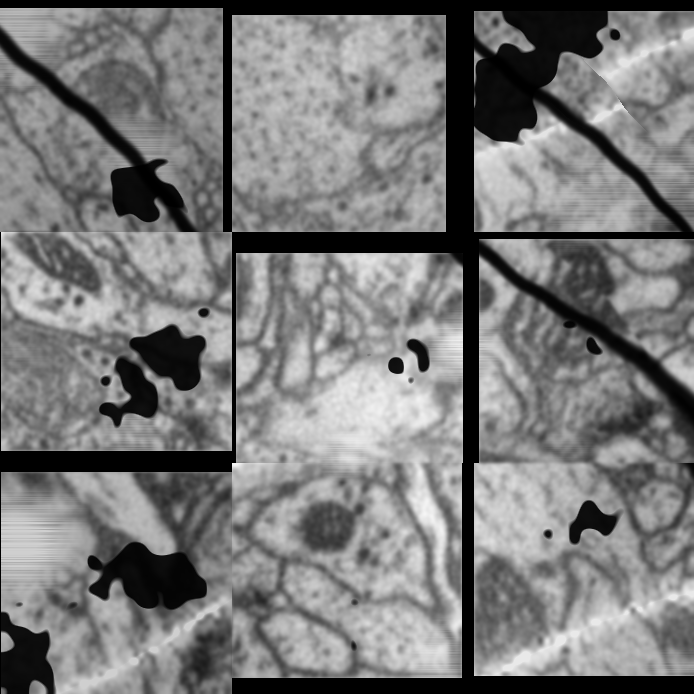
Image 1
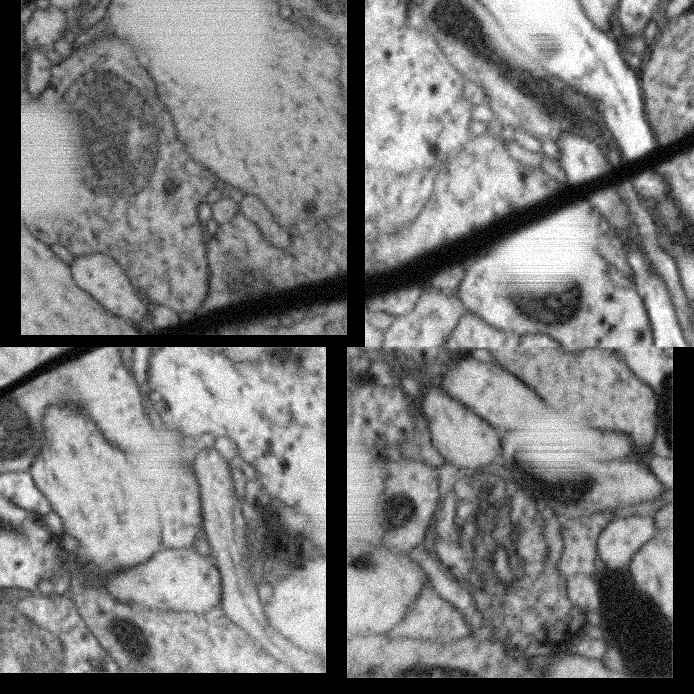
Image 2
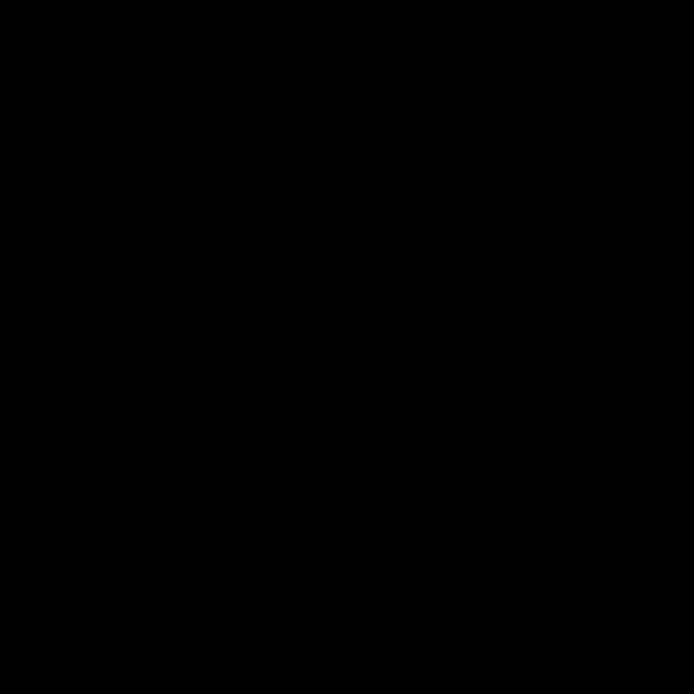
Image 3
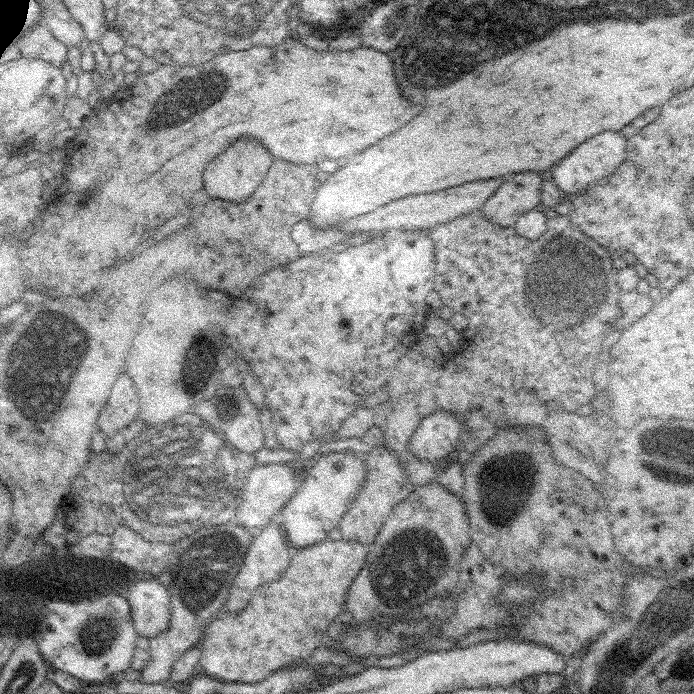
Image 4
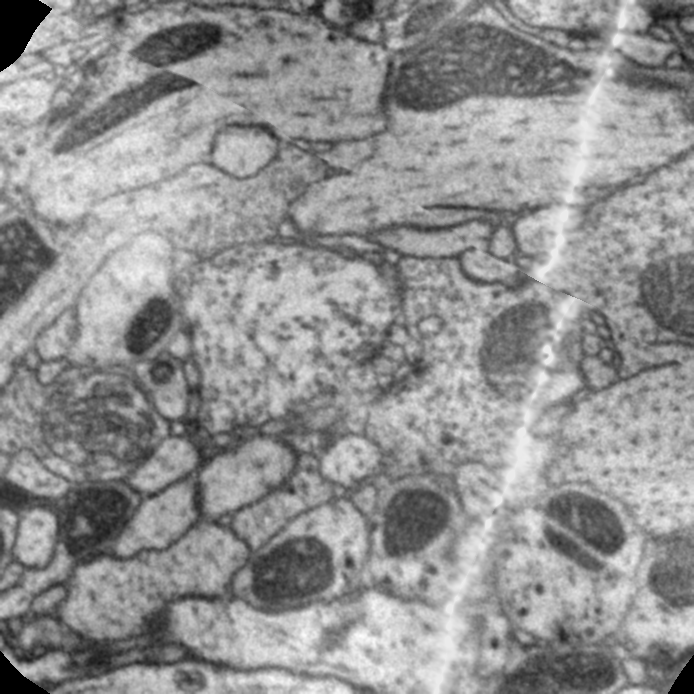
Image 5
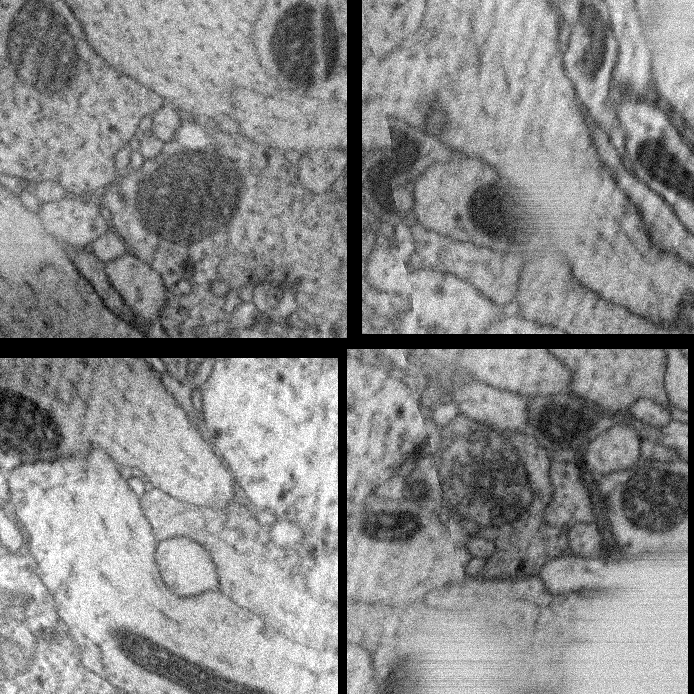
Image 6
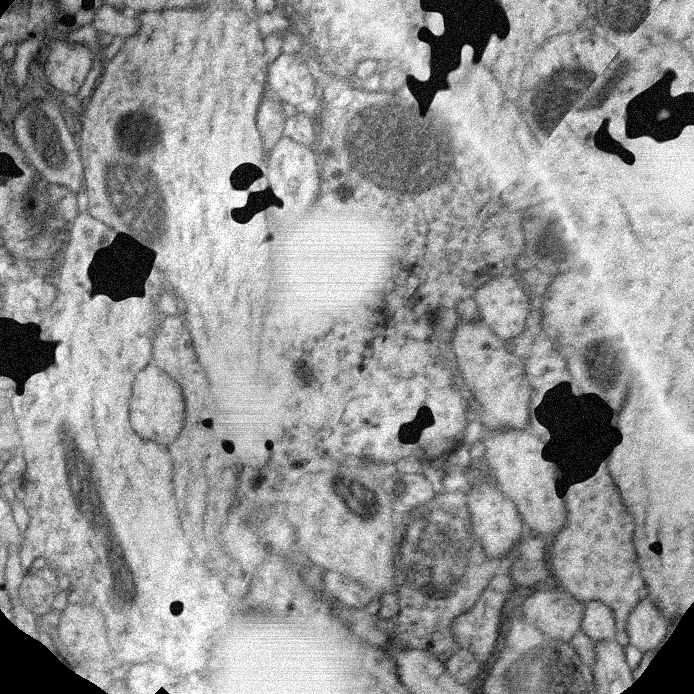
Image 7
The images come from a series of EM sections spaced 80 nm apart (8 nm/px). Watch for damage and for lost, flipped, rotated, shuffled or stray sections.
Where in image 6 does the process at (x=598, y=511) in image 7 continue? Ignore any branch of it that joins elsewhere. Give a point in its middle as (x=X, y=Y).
(x=614, y=371)

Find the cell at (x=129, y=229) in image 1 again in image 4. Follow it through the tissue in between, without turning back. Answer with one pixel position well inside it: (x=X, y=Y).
(x=592, y=161)

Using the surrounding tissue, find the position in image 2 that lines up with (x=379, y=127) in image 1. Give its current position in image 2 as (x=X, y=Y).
(x=397, y=157)

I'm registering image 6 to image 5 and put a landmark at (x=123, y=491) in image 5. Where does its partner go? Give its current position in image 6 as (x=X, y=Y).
(x=522, y=416)

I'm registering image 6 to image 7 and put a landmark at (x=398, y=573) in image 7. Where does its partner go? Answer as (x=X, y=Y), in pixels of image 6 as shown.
(x=475, y=519)

